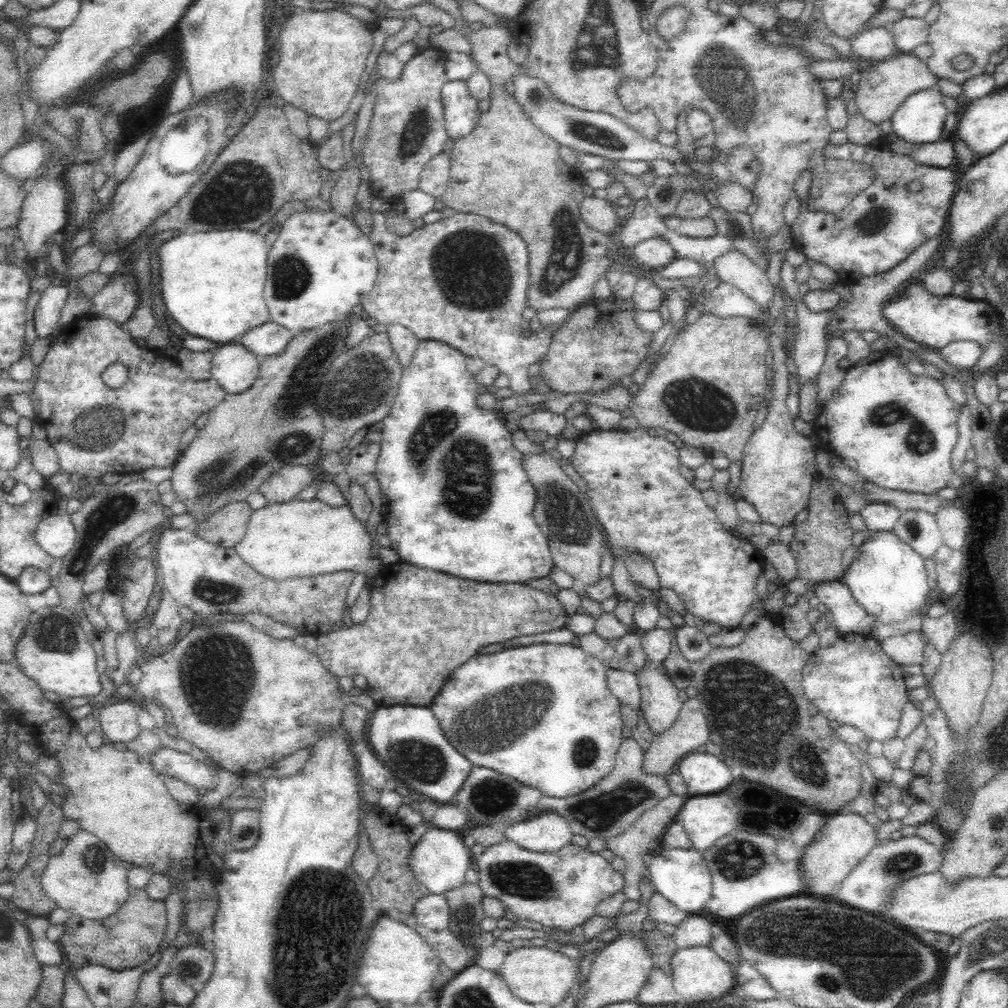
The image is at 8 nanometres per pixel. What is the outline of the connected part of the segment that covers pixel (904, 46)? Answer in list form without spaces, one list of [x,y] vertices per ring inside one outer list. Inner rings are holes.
[[[901,17],[900,20],[891,22],[887,20],[888,23],[890,23],[889,29],[892,31],[894,41],[896,41],[896,47],[900,50],[900,53],[911,53],[916,46],[920,46],[922,44],[926,44],[928,42],[927,38],[929,36],[929,26],[930,24],[926,23],[923,18],[910,18],[910,17]]]

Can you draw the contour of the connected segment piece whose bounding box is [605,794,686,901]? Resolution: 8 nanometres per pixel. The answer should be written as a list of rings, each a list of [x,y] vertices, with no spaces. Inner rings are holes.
[[[670,794],[667,797],[662,798],[656,803],[654,808],[647,810],[639,819],[631,826],[628,827],[623,833],[618,836],[609,838],[605,844],[606,849],[616,854],[616,857],[624,859],[624,887],[622,888],[627,901],[638,900],[640,898],[640,882],[643,876],[645,866],[647,866],[646,850],[655,849],[654,844],[651,844],[656,838],[662,838],[665,833],[665,828],[677,818],[677,814],[680,812],[681,806],[686,800],[685,796],[678,796],[677,794]]]

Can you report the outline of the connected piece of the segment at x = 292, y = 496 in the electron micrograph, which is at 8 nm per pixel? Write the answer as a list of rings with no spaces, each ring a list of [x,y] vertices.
[[[286,466],[284,470],[266,479],[259,491],[269,503],[287,503],[300,499],[297,496],[306,487],[312,486],[314,480],[316,477],[308,466]]]

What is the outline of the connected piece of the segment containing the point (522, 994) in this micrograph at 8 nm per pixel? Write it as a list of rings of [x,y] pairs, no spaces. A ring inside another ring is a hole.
[[[529,945],[518,950],[513,948],[505,956],[499,973],[516,998],[530,1004],[544,1002],[555,1007],[568,997],[571,988],[578,980],[577,974],[580,972],[576,959],[568,958],[565,954],[554,952],[547,947],[534,948]]]

